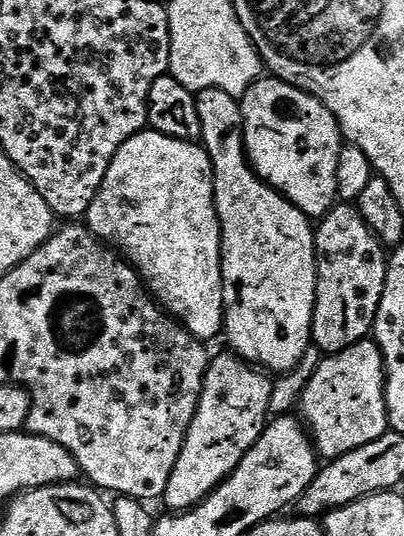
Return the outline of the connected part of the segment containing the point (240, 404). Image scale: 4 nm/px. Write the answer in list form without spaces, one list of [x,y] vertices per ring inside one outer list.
[[[226,352],[210,359],[203,381],[203,391],[199,397],[199,411],[187,429],[185,444],[181,448],[181,456],[177,456],[177,464],[169,476],[169,484],[165,484],[162,505],[168,506],[171,512],[186,512],[205,501],[227,477],[241,464],[245,452],[257,444],[269,421],[269,396],[273,385],[272,379],[262,369],[250,362],[244,362],[238,354]]]

